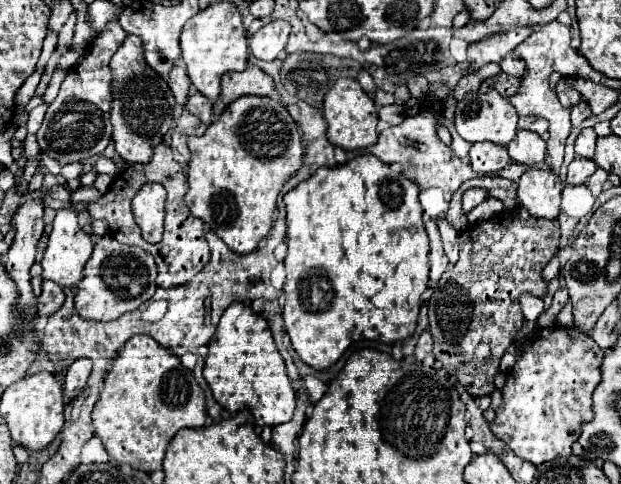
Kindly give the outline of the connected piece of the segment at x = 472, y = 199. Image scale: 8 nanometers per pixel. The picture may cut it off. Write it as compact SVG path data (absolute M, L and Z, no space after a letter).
M470 188L470 190L466 190L464 196L462 196L462 212L468 214L468 212L474 210L478 204L482 204L486 198L488 198L486 190L480 190L480 188Z

